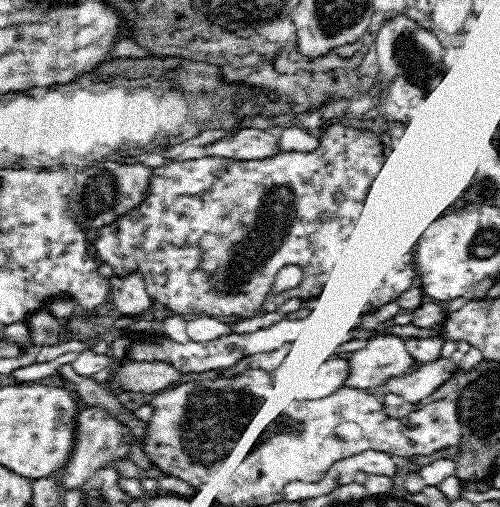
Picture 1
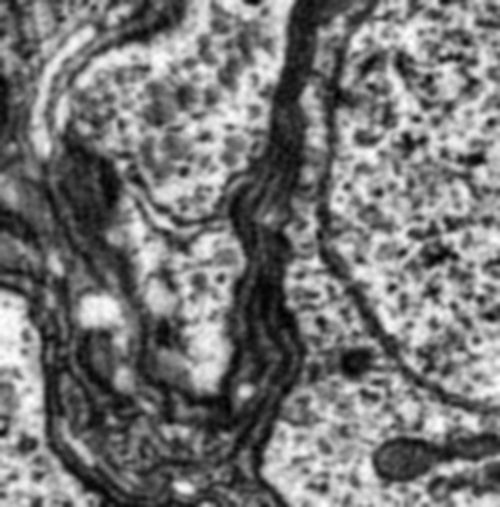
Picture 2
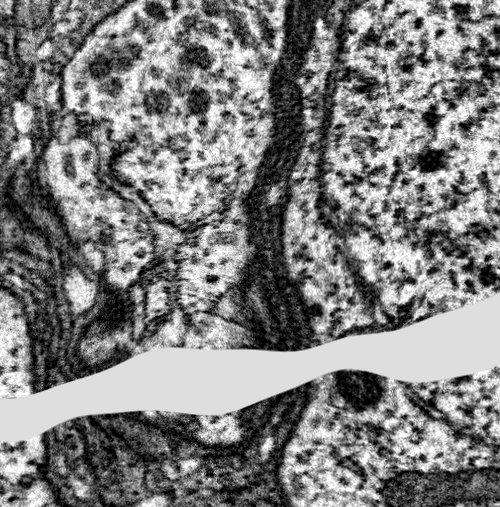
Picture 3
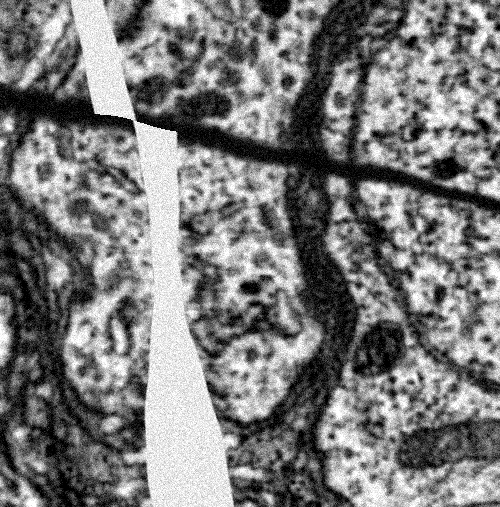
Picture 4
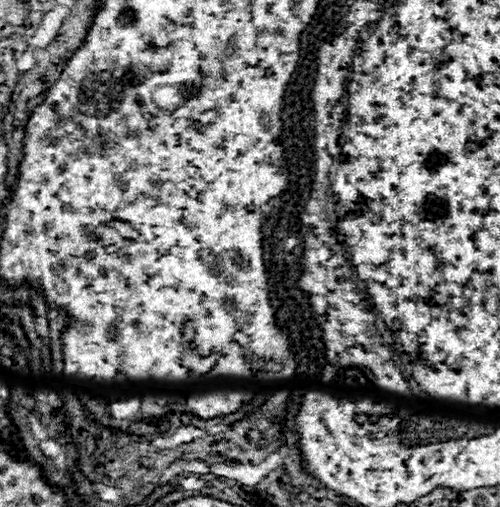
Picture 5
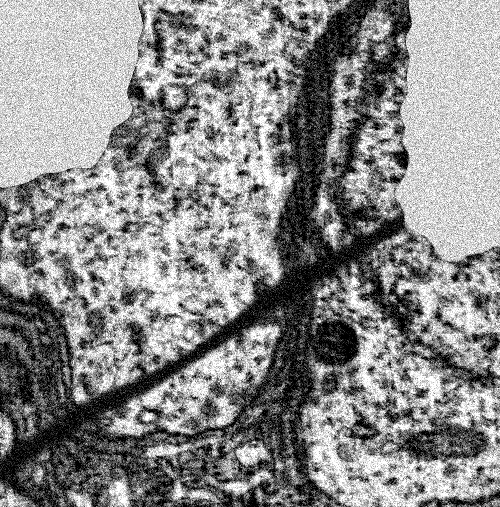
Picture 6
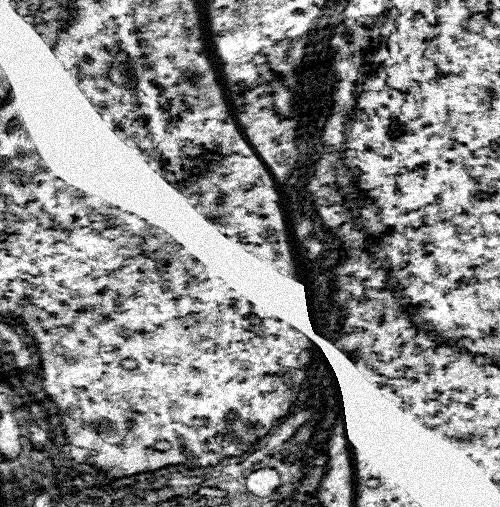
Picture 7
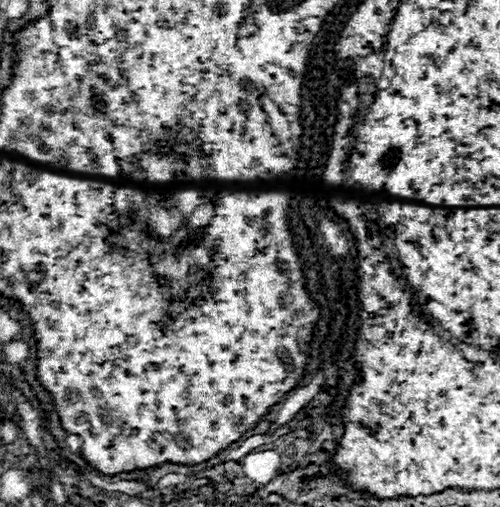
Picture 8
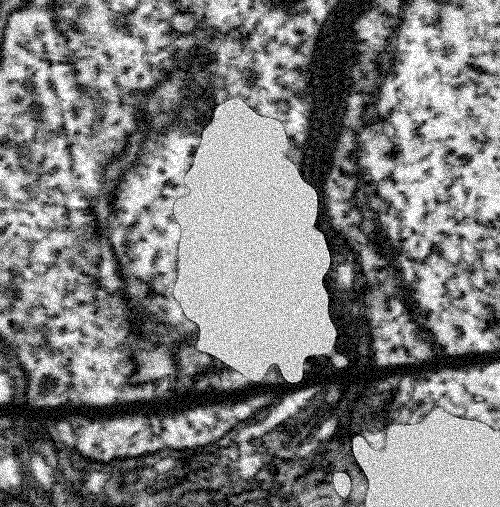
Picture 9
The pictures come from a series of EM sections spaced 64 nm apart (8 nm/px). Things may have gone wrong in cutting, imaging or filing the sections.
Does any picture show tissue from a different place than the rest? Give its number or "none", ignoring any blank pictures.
1

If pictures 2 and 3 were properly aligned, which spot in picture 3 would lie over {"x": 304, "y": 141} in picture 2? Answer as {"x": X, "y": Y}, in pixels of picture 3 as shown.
{"x": 300, "y": 117}

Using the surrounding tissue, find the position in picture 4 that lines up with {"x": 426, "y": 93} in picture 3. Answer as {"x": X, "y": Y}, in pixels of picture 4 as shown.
{"x": 443, "y": 141}

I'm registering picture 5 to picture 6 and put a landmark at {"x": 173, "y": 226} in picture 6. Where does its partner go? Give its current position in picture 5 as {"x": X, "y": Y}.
{"x": 163, "y": 230}

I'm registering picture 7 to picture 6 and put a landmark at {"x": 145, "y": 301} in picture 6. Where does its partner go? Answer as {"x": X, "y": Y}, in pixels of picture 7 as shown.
{"x": 137, "y": 302}

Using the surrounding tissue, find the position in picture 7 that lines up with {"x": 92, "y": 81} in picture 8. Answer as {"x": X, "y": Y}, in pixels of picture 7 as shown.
{"x": 119, "y": 52}

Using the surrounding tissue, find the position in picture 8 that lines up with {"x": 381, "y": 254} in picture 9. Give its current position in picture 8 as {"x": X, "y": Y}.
{"x": 382, "y": 225}

